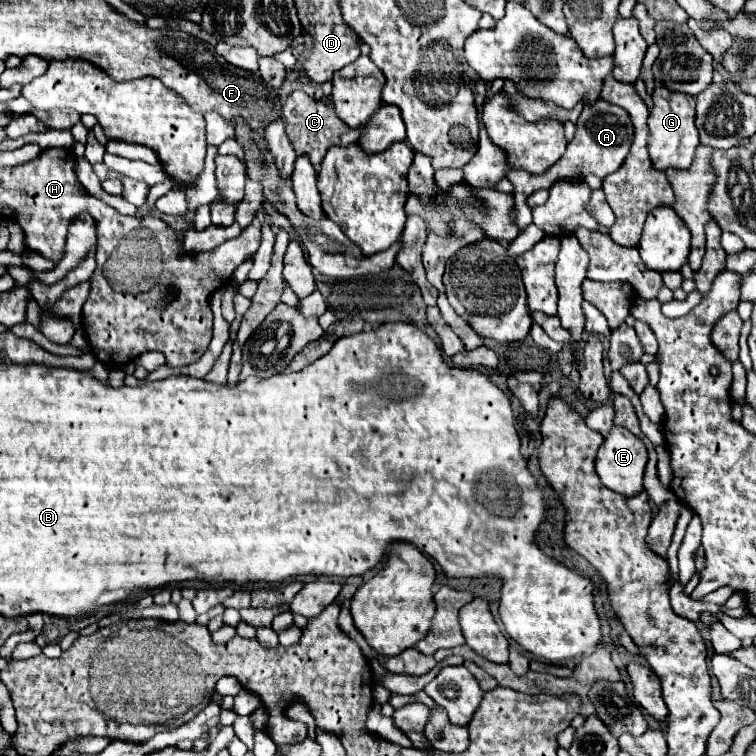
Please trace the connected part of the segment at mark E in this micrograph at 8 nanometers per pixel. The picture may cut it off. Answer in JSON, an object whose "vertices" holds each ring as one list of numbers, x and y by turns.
{"vertices":[[613,425,613,431,609,431,603,445,599,447,599,453,595,459,595,471,601,477,601,481,605,483,605,487,609,487,611,491,621,493,625,497,631,497,631,495,641,493,641,489,643,489,645,463,647,463,647,449,645,449,643,441,637,439,629,429]]}

